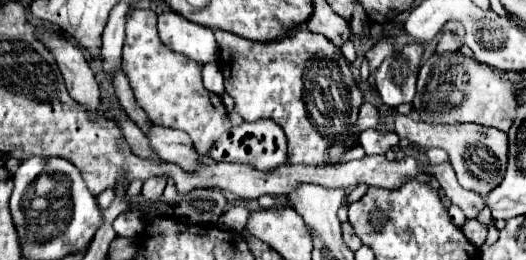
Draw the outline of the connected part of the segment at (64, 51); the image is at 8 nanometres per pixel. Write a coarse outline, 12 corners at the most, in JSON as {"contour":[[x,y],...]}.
{"contour":[[57,30],[39,40],[57,58],[71,98],[101,114],[99,84],[81,48]]}

